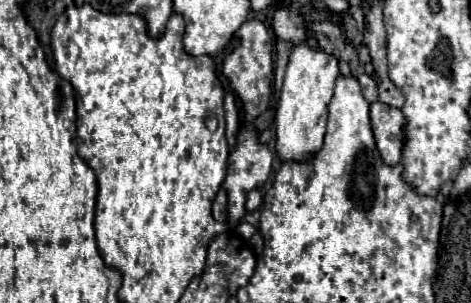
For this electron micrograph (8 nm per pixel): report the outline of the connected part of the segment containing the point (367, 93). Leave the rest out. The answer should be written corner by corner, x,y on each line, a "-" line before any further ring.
366,73
362,77
358,77
358,81
360,81
360,87
362,87
364,99
368,103
374,103
378,99
378,85
376,85
376,81
370,75
366,75

